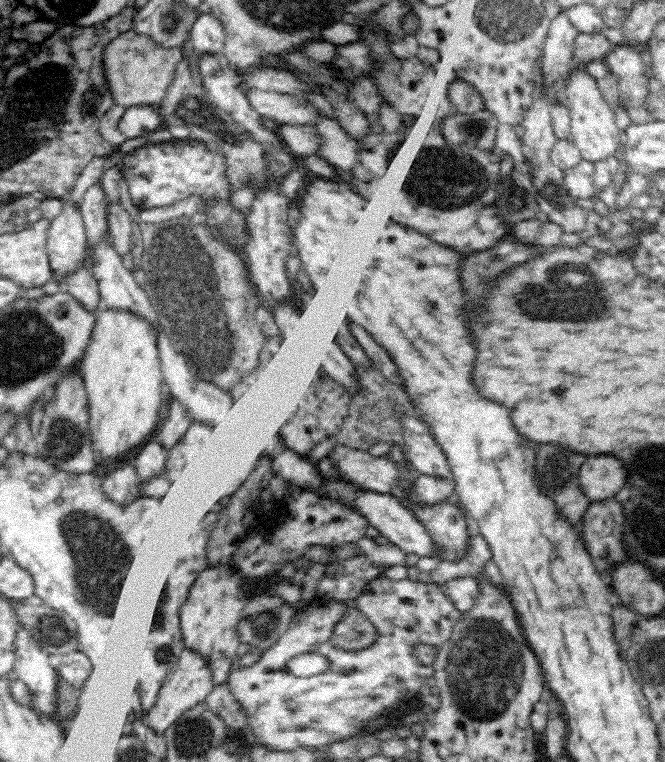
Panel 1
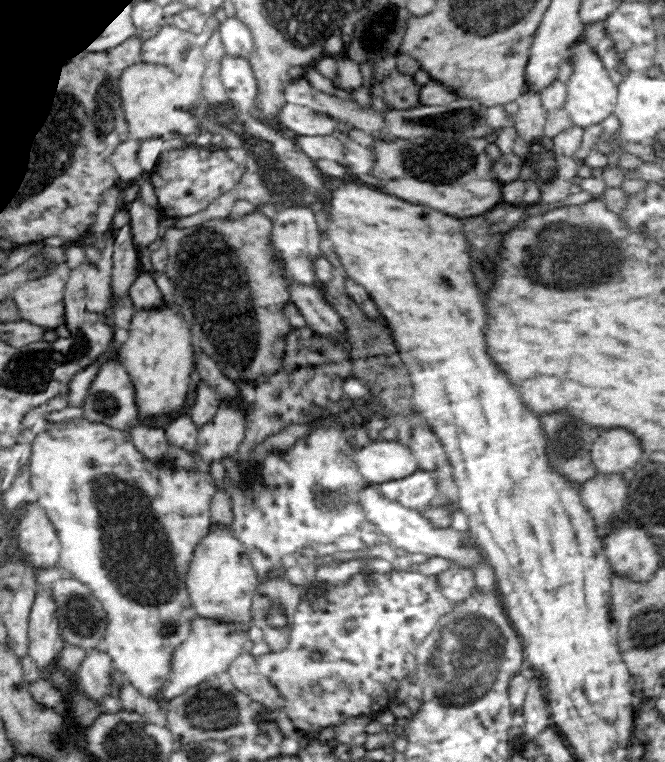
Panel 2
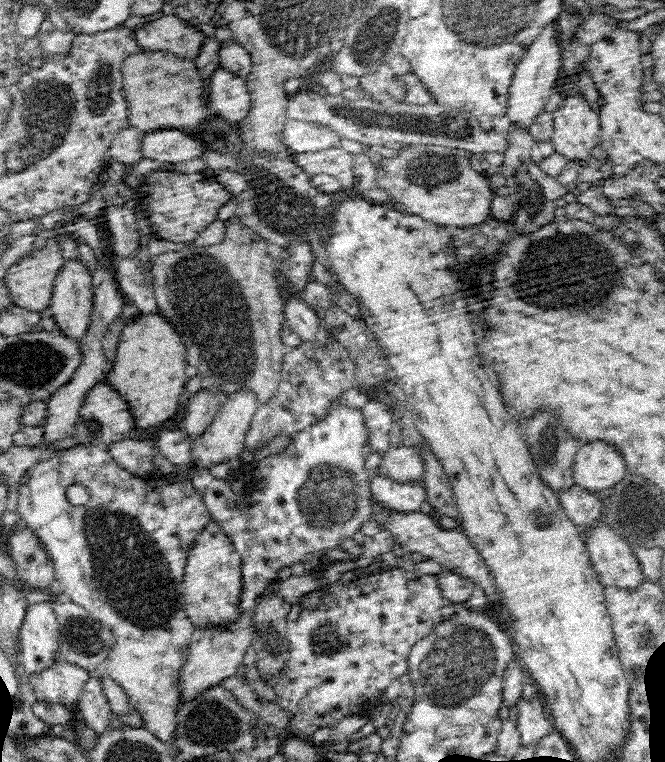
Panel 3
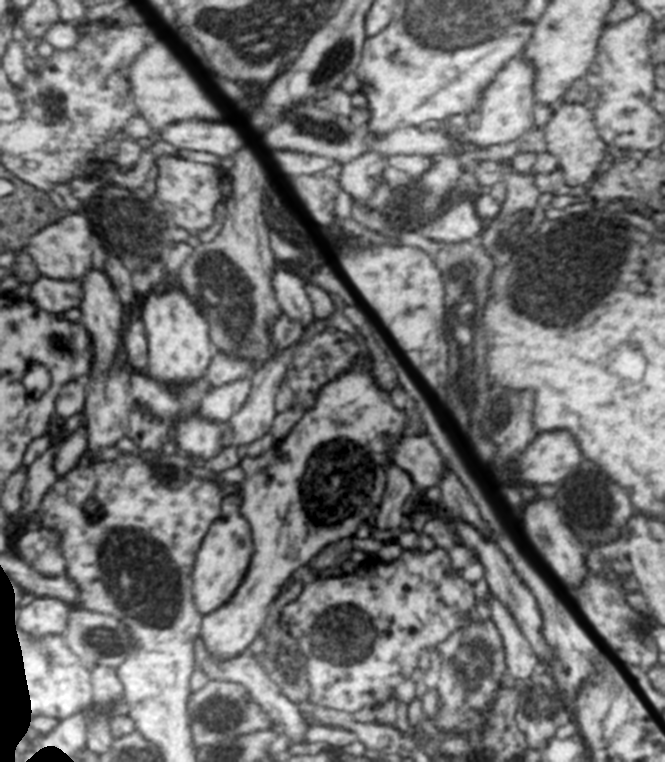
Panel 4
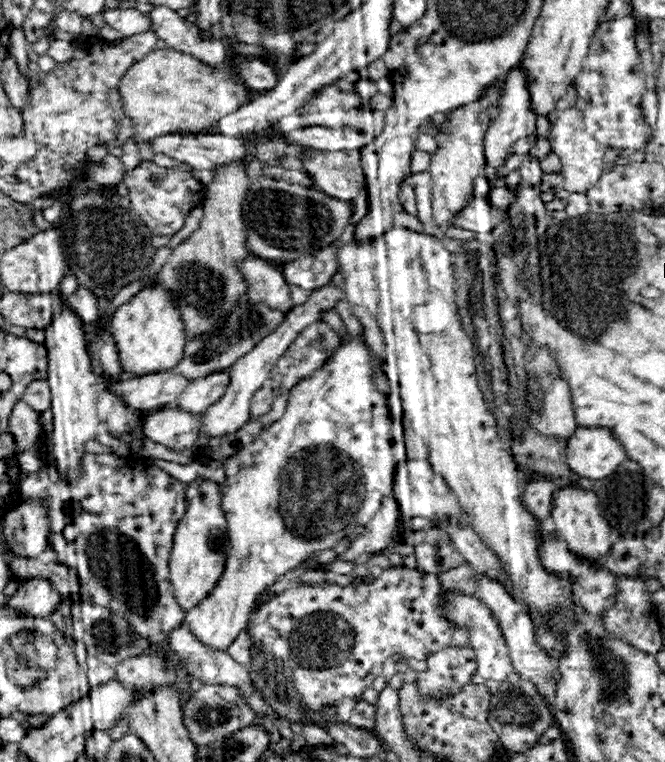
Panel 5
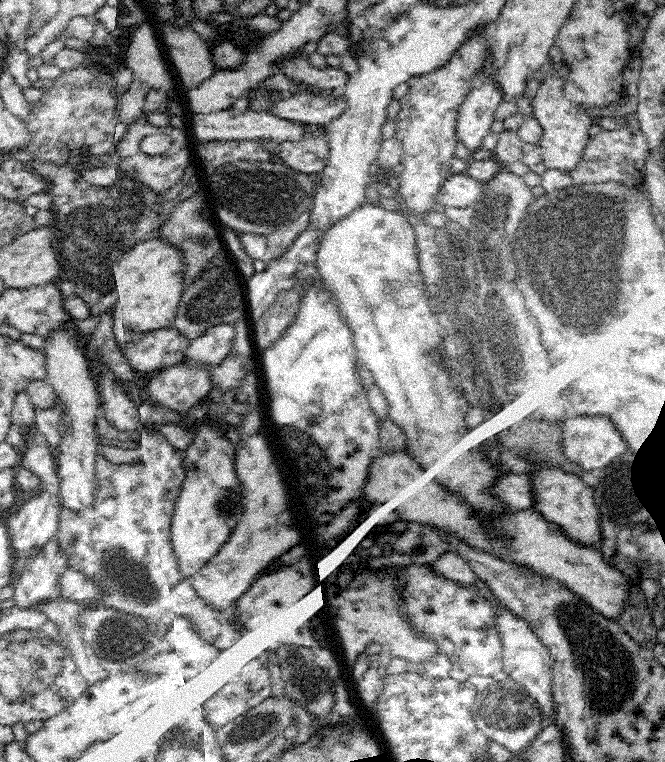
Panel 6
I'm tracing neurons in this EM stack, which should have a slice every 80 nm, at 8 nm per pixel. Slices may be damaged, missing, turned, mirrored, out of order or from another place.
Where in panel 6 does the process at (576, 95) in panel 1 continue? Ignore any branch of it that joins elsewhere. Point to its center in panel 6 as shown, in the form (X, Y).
(565, 126)

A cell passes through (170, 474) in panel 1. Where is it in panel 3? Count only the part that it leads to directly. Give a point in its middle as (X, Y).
(226, 438)

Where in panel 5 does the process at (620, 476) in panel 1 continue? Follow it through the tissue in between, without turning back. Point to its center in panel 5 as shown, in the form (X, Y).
(593, 453)

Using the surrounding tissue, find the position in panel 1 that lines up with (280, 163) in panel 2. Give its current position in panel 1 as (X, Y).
(251, 156)

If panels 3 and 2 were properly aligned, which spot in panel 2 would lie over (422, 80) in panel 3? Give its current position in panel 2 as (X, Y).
(423, 80)

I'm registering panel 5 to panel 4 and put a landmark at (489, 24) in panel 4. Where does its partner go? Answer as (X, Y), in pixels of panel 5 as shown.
(504, 23)

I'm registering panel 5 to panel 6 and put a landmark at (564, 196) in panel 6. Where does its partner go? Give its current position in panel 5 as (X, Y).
(579, 223)

